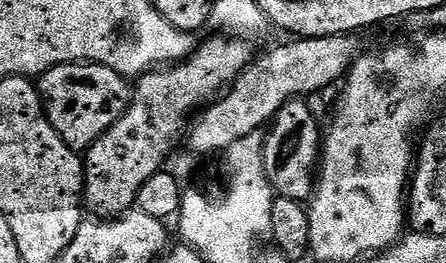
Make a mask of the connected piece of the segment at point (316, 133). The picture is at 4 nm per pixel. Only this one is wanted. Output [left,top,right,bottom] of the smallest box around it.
[264,97,324,201]

